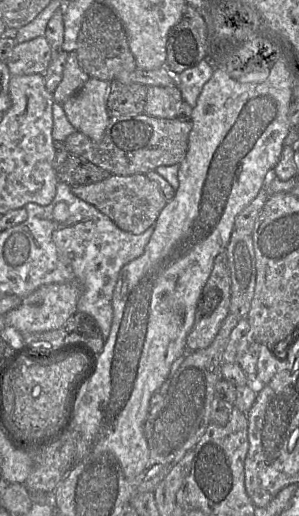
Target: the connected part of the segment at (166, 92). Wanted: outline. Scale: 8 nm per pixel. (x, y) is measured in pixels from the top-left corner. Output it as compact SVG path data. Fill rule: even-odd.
M149 86L144 113L156 118L174 119L181 102L183 99L177 86Z

